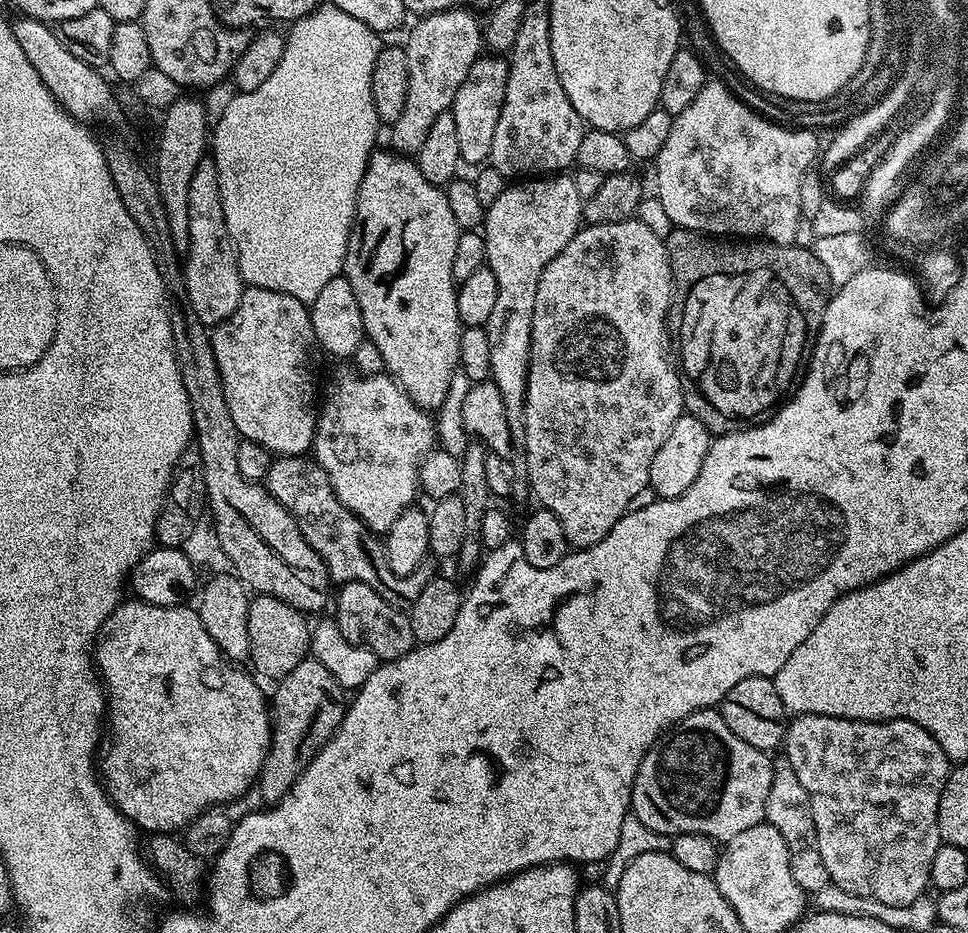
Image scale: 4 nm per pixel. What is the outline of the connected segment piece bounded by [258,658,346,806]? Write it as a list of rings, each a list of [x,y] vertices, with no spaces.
[[[313,658],[298,662],[298,666],[283,676],[275,688],[276,693],[270,696],[272,745],[258,777],[260,796],[268,806],[279,804],[291,790],[296,779],[308,769],[308,763],[320,753],[320,747],[340,729],[346,711],[345,689],[321,662]]]

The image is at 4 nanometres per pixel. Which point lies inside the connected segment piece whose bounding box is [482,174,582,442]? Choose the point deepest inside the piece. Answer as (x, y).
(528, 225)

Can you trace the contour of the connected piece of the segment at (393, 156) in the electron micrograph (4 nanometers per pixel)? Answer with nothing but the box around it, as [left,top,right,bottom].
[343,150,462,410]

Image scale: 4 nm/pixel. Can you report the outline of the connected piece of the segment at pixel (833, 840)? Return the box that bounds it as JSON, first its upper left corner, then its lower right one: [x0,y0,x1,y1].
[782,714,950,908]

